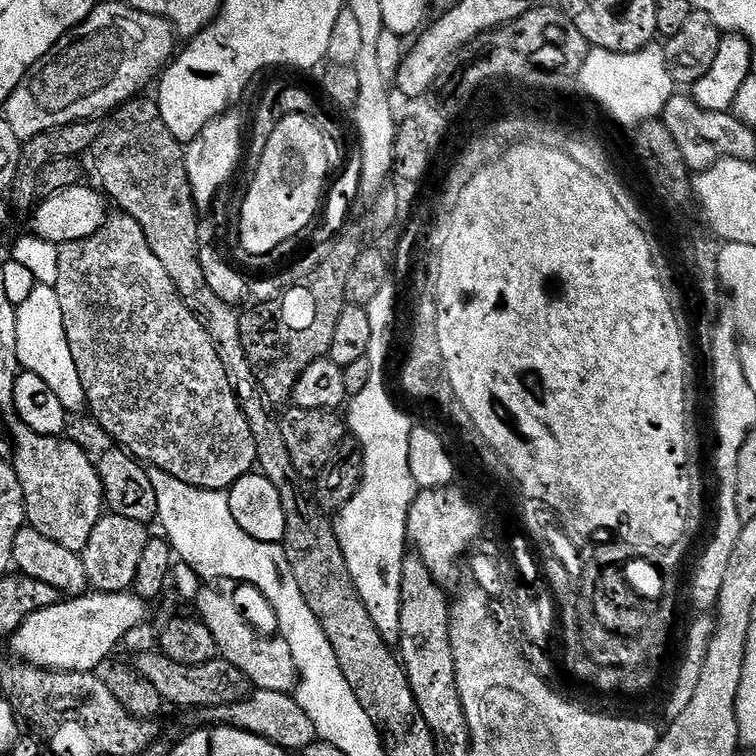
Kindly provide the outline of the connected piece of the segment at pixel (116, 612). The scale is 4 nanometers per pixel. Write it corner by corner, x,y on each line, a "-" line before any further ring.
98,592
82,596
61,599
59,604
50,606
46,610
38,610
22,622
22,626
13,632
10,645
17,657
34,667
46,668
54,672
93,672
103,662
113,655
115,648
121,647
124,635
134,626
145,623
145,601
135,594
128,592

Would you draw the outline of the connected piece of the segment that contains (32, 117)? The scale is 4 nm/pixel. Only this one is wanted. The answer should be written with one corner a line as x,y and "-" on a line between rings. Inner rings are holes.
123,2
97,3
96,9
76,28
72,28
18,82
14,94
2,106
2,118
20,141
29,140
58,126
78,124
111,113
129,100
139,97
148,83
155,81
173,59
178,37
171,24
161,16
134,10

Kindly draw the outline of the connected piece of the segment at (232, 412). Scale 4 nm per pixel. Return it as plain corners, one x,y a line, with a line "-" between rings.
122,211
109,215
104,225
93,236
85,240
76,240
73,244
59,245
58,280
55,286
58,294
58,306
62,306
62,326
66,326
66,342
70,346
70,354
74,354
74,366
78,366
78,378
82,378
82,386
86,390
86,408
100,428
125,452
135,456
145,465
166,470
174,478
186,482
195,488
205,488
211,492
222,492
232,487
238,478
249,475
257,467
254,450
254,434
250,434
250,426
242,414
240,404
236,400
236,391
230,386
230,378
226,378
226,370
222,366
222,358
218,358
218,350
214,350
214,342
210,342
210,334
198,322
198,318
188,309
186,302
178,294
174,282
170,282
170,274
166,274
162,262
150,250
150,242
146,242
146,234
142,234
142,226
134,222

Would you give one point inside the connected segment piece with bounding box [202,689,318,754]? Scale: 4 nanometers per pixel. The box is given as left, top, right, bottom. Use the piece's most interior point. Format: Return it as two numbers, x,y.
276,716

